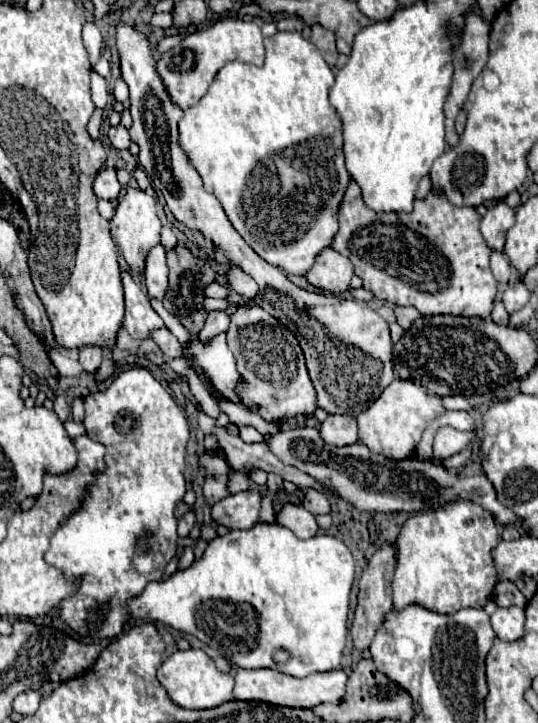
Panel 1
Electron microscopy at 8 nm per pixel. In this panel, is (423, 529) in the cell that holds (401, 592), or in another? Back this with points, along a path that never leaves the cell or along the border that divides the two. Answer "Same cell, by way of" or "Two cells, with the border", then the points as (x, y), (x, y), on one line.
Same cell, by way of (416, 561)

